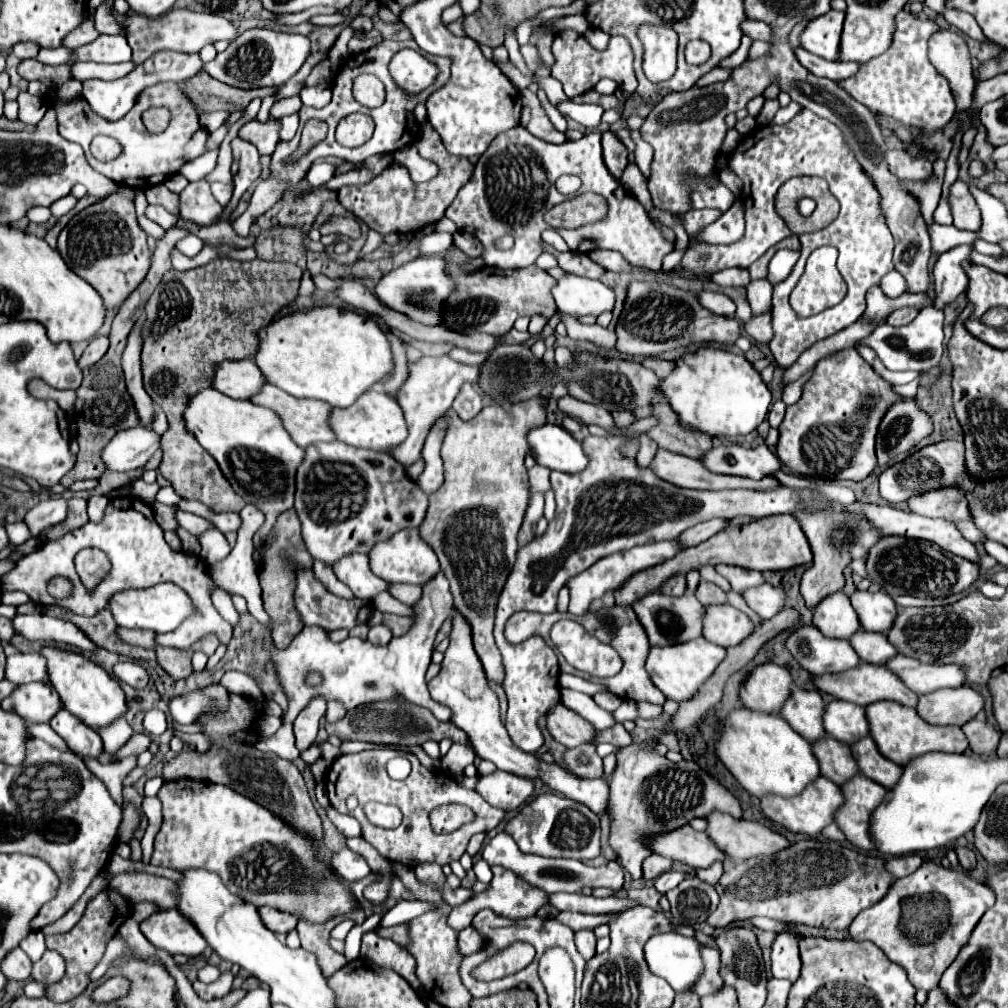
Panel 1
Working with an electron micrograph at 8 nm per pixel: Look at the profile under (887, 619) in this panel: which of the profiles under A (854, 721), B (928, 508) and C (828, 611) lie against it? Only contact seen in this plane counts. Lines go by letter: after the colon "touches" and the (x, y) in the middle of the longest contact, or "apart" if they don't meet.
A: apart
B: apart
C: touches (855, 612)

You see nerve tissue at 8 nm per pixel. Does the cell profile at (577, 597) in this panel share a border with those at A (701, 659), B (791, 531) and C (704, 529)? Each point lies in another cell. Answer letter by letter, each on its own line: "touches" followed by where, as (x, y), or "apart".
A: apart
B: touches (647, 567)
C: touches (680, 542)

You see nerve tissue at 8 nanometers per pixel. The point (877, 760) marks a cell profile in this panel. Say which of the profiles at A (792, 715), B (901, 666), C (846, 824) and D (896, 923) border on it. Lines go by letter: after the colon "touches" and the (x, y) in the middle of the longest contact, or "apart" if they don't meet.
A: apart
B: apart
C: touches (873, 780)
D: apart

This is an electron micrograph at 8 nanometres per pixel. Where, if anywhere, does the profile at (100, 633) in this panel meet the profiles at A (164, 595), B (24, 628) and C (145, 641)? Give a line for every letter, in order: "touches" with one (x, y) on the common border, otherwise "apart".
A: touches (112, 615)
B: touches (74, 624)
C: touches (130, 643)

